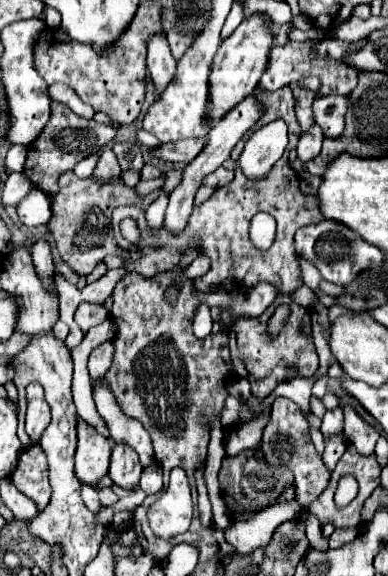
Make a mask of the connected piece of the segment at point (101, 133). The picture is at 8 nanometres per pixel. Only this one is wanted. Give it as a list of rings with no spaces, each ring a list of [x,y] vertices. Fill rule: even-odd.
[[[51,102],[51,118],[47,122],[47,126],[43,128],[43,132],[37,136],[35,142],[29,144],[29,152],[27,152],[27,162],[25,162],[25,174],[47,194],[55,194],[57,192],[57,180],[63,172],[73,170],[73,166],[91,156],[97,154],[101,146],[105,146],[107,142],[111,142],[115,138],[117,130],[111,124],[99,124],[95,120],[85,120],[81,116],[77,116],[73,110],[69,110],[69,106],[61,104],[61,102]]]

